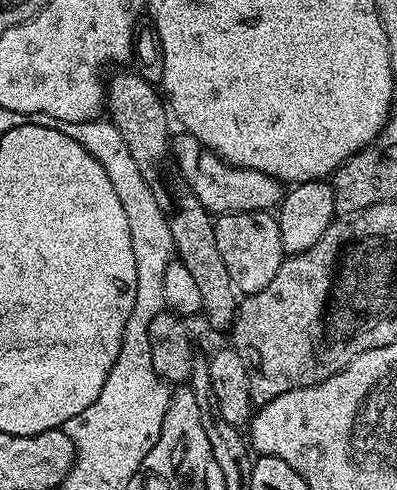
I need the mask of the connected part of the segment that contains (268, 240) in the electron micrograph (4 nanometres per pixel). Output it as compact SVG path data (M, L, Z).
M273 212L265 213L224 213L214 222L216 248L228 267L235 290L242 295L253 295L264 291L268 283L280 271L284 254L280 243L278 218Z

